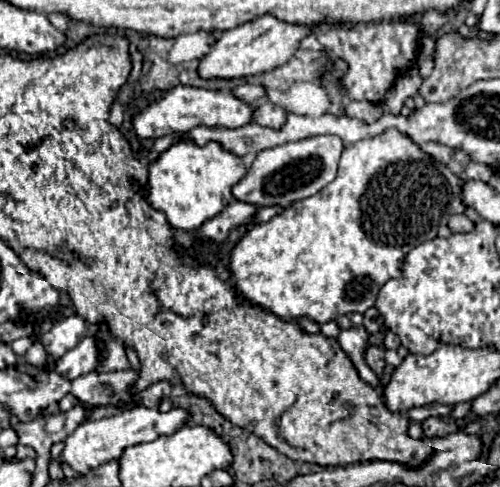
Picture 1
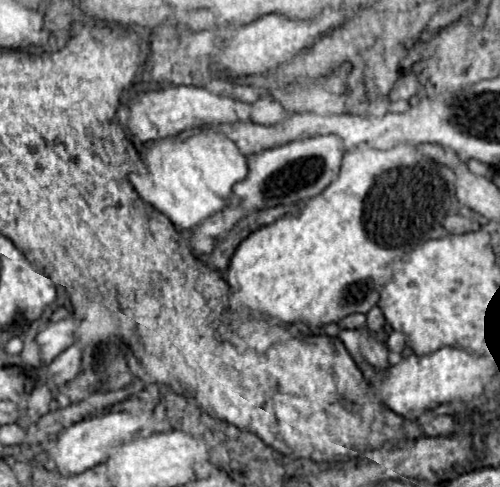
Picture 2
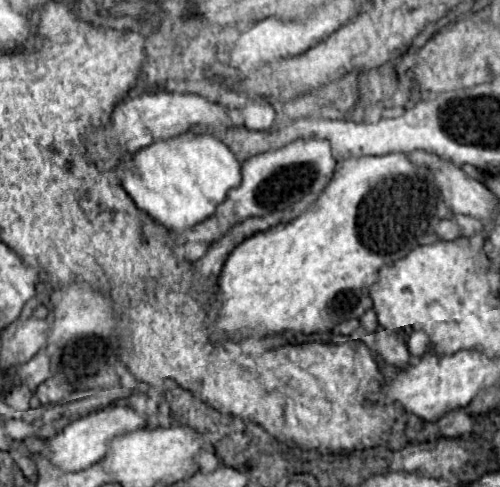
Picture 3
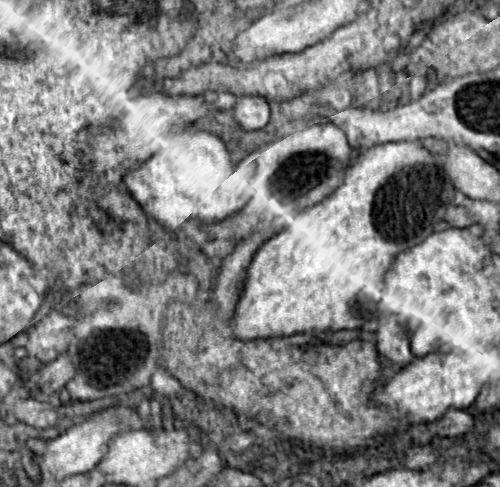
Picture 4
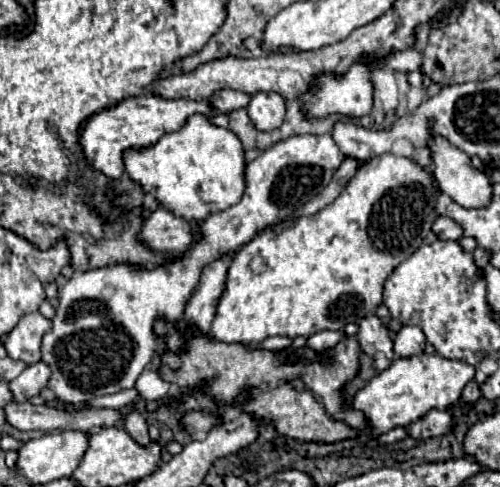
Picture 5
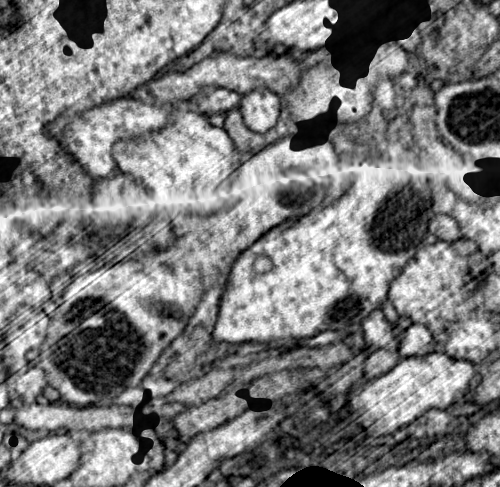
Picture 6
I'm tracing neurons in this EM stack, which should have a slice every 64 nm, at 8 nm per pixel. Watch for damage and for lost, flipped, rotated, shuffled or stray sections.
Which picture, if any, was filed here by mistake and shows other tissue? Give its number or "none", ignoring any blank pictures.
none

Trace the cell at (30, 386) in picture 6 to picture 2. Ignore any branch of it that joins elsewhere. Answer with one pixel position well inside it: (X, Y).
(69, 365)

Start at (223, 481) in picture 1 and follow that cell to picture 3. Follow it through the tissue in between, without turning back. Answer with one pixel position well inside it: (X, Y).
(205, 461)

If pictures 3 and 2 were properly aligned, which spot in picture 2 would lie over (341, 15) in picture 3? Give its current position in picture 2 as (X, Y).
(346, 9)

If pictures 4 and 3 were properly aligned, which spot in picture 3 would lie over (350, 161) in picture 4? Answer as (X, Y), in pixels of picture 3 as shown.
(334, 174)

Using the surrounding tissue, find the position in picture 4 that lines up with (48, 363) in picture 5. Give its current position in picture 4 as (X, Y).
(64, 362)

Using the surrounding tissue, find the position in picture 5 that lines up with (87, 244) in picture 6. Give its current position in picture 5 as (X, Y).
(82, 245)

